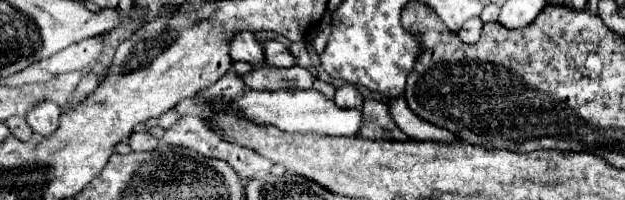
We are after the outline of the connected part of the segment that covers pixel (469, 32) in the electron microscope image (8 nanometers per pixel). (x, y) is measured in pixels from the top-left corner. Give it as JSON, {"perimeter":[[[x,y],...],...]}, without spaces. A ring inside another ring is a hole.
{"perimeter":[[[477,16],[477,18],[471,18],[469,22],[465,22],[463,28],[457,32],[457,36],[467,44],[475,44],[481,36],[481,28],[483,28],[483,20]]]}

